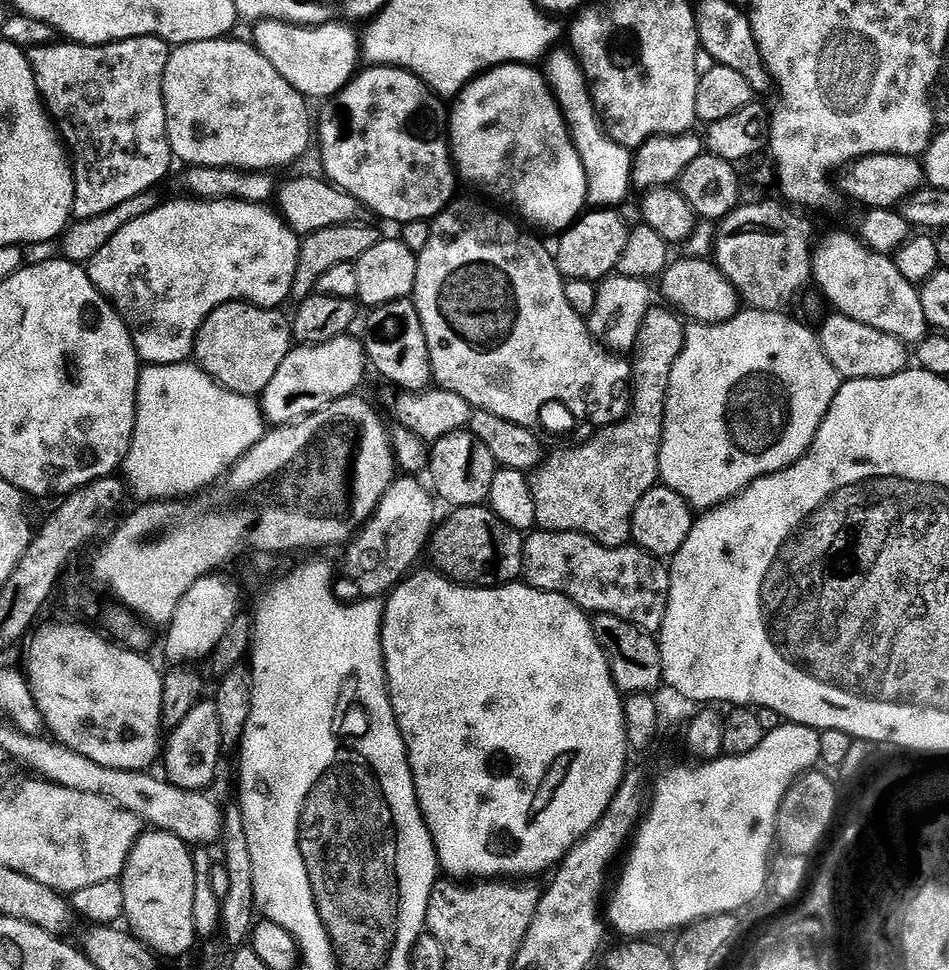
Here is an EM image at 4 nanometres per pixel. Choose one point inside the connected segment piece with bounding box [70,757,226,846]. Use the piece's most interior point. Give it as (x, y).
(193, 817)

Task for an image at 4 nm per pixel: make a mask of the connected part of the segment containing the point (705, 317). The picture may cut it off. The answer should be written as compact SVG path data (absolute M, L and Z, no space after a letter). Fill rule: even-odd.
M673 259L663 276L659 277L658 292L664 295L663 303L669 309L675 310L685 321L698 324L721 324L734 318L742 308L740 293L711 259Z

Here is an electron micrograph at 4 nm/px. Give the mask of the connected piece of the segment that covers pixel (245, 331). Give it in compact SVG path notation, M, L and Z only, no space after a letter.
M243 302L218 306L204 319L204 325L196 333L195 363L203 368L207 376L228 391L236 392L240 396L259 397L266 390L266 386L270 386L270 378L278 374L278 366L282 366L282 362L294 347L289 317L284 317L282 313L283 311L275 308L258 308L254 304Z

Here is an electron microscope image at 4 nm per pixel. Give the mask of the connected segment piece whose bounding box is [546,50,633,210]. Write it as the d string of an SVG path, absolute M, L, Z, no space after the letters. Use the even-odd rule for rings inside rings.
M553 51L547 57L546 79L552 95L564 114L568 123L568 133L572 135L574 146L578 150L578 158L582 158L582 166L586 170L586 186L588 187L588 204L600 210L612 210L627 198L632 186L632 157L629 149L614 142L604 130L596 108L592 104L592 94L588 90L588 80L571 51Z

